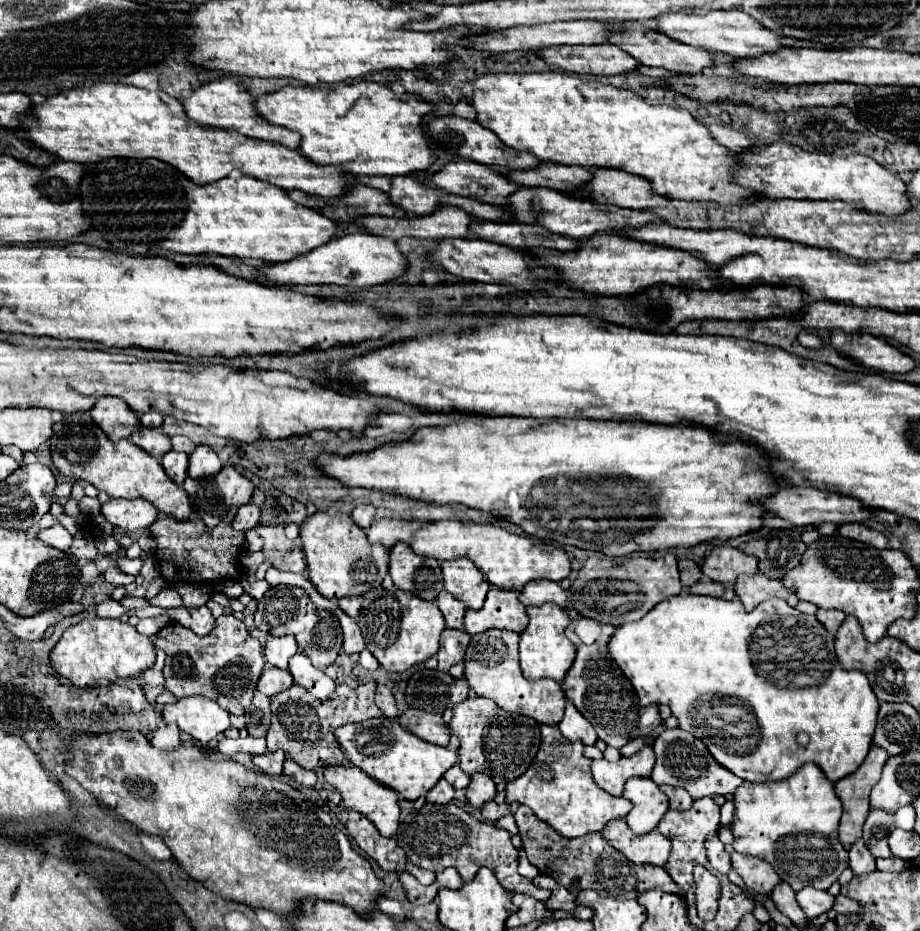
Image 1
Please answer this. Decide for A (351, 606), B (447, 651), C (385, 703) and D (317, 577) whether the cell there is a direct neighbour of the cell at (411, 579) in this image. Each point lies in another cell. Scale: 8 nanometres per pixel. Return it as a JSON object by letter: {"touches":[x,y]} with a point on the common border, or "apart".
{"A":"apart","B":"apart","C":"apart","D":{"touches":[388,561]}}

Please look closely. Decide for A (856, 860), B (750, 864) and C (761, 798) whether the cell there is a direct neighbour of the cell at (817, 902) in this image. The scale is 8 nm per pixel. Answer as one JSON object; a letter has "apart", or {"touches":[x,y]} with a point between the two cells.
{"A":"apart","B":"apart","C":{"touches":[812,887]}}

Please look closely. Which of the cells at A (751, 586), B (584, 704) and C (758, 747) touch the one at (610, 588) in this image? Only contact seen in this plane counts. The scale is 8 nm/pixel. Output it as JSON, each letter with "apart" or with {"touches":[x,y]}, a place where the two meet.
{"A":"apart","B":{"touches":[598,620]},"C":{"touches":[651,610]}}

